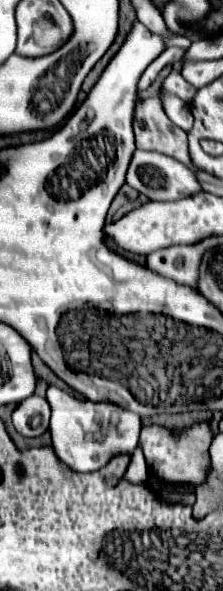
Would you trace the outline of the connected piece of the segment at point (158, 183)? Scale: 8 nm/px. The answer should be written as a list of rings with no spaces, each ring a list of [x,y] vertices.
[[[137,149],[133,153],[133,159],[131,159],[131,165],[127,171],[127,185],[137,189],[139,193],[147,195],[151,201],[175,201],[175,199],[183,199],[183,197],[189,197],[189,195],[201,191],[195,175],[183,163],[177,163],[175,159],[171,159],[163,153],[143,151],[143,149]]]

